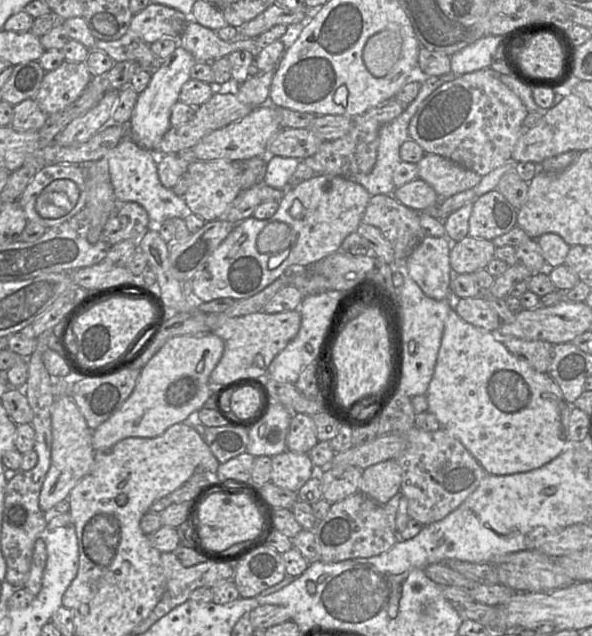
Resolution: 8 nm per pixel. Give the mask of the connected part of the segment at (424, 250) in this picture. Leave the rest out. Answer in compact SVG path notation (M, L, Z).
M426 236L406 259L410 277L417 283L426 296L435 300L443 300L450 296L450 282L454 276L450 267L450 249L451 241L446 236Z

